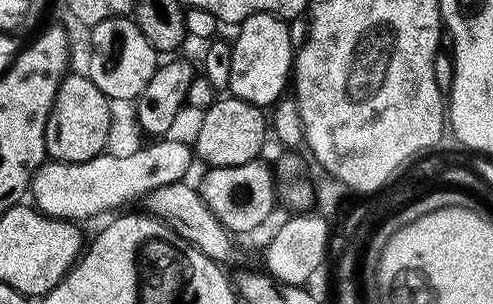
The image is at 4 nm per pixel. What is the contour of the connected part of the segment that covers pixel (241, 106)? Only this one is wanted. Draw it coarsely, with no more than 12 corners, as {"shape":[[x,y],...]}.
{"shape":[[220,98],[194,152],[209,169],[261,159],[263,107]]}

